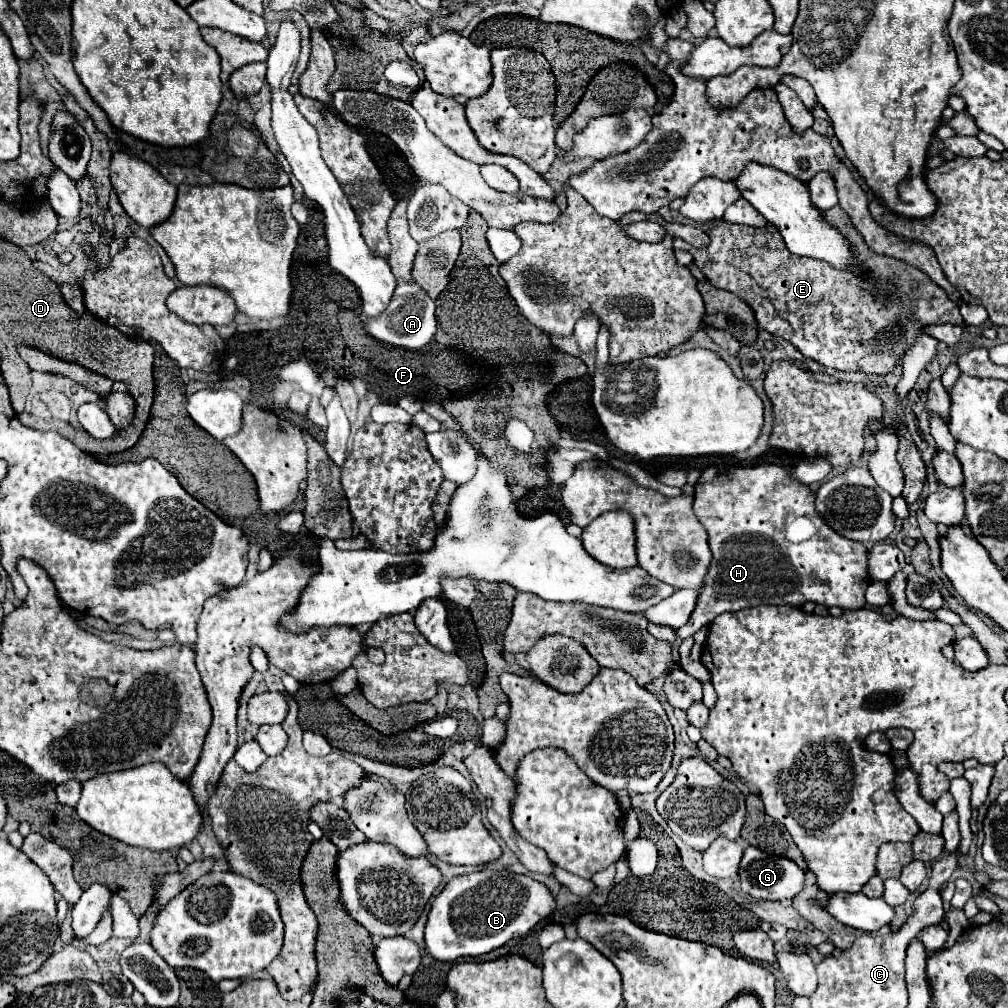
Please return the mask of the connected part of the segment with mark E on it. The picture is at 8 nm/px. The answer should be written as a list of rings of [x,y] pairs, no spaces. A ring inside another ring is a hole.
[[[834,206],[828,212],[824,212],[824,220],[838,228],[840,234],[850,242],[854,260],[864,270],[864,274],[852,274],[846,270],[838,270],[826,264],[824,260],[790,254],[778,228],[774,228],[772,224],[766,224],[762,228],[730,224],[726,220],[696,224],[710,236],[710,244],[706,248],[692,248],[690,244],[686,244],[686,250],[694,256],[694,262],[706,274],[708,282],[740,296],[754,310],[758,326],[762,330],[784,338],[786,342],[794,344],[806,358],[812,358],[826,368],[860,370],[866,374],[888,374],[900,364],[904,352],[912,348],[912,344],[916,344],[916,338],[922,334],[926,326],[946,322],[964,324],[958,306],[922,270],[910,268],[900,260],[870,252],[860,232],[852,226],[850,218],[846,216],[846,212],[842,212],[840,206]]]

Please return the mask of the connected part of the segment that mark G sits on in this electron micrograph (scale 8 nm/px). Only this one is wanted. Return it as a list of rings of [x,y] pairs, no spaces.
[[[746,848],[740,864],[742,890],[764,900],[790,900],[804,886],[804,870],[784,856]]]

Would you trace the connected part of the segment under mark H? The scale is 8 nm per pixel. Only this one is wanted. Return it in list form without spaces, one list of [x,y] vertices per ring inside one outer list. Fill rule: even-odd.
[[[708,466],[696,482],[694,514],[708,532],[712,562],[706,580],[698,592],[696,608],[690,620],[676,630],[682,640],[698,632],[722,612],[736,612],[760,604],[804,606],[806,600],[812,600],[814,604],[824,604],[826,608],[840,606],[844,610],[858,610],[866,606],[864,592],[870,584],[866,546],[830,530],[814,508],[814,492],[810,492],[808,486],[792,480],[782,466]]]

